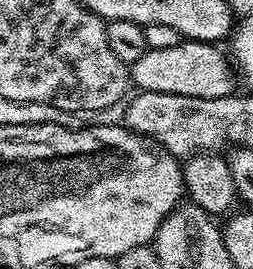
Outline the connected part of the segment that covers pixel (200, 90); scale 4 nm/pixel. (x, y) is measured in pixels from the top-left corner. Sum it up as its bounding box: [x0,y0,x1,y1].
[131,39,235,99]

